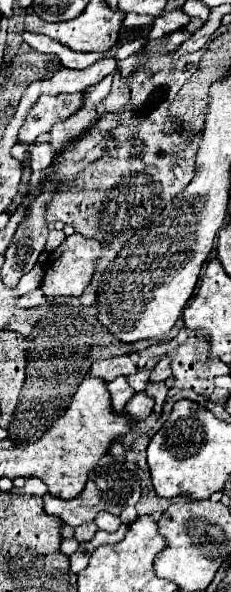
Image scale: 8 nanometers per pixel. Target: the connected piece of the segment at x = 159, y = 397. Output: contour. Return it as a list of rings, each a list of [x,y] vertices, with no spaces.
[[[148,382],[146,384],[146,394],[156,398],[156,406],[154,406],[154,412],[160,414],[162,410],[162,404],[166,400],[166,394],[168,394],[168,386],[164,382]]]

